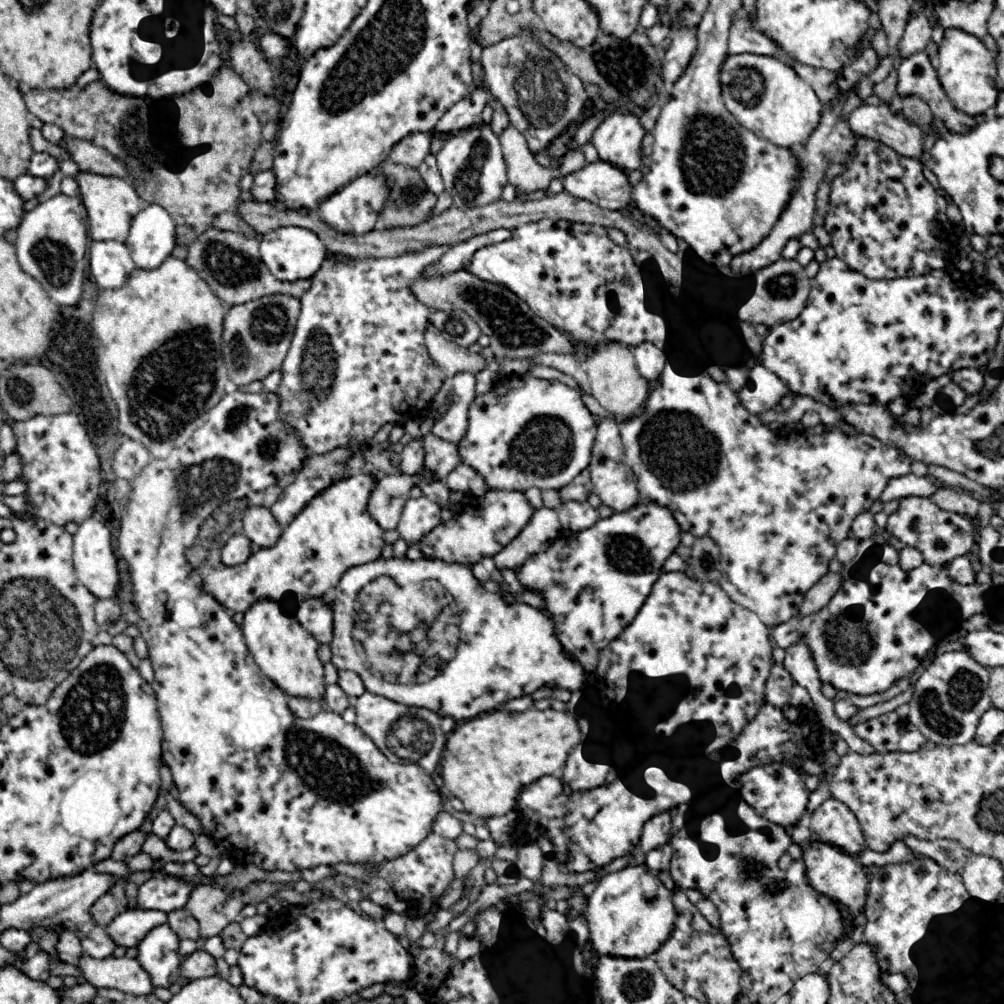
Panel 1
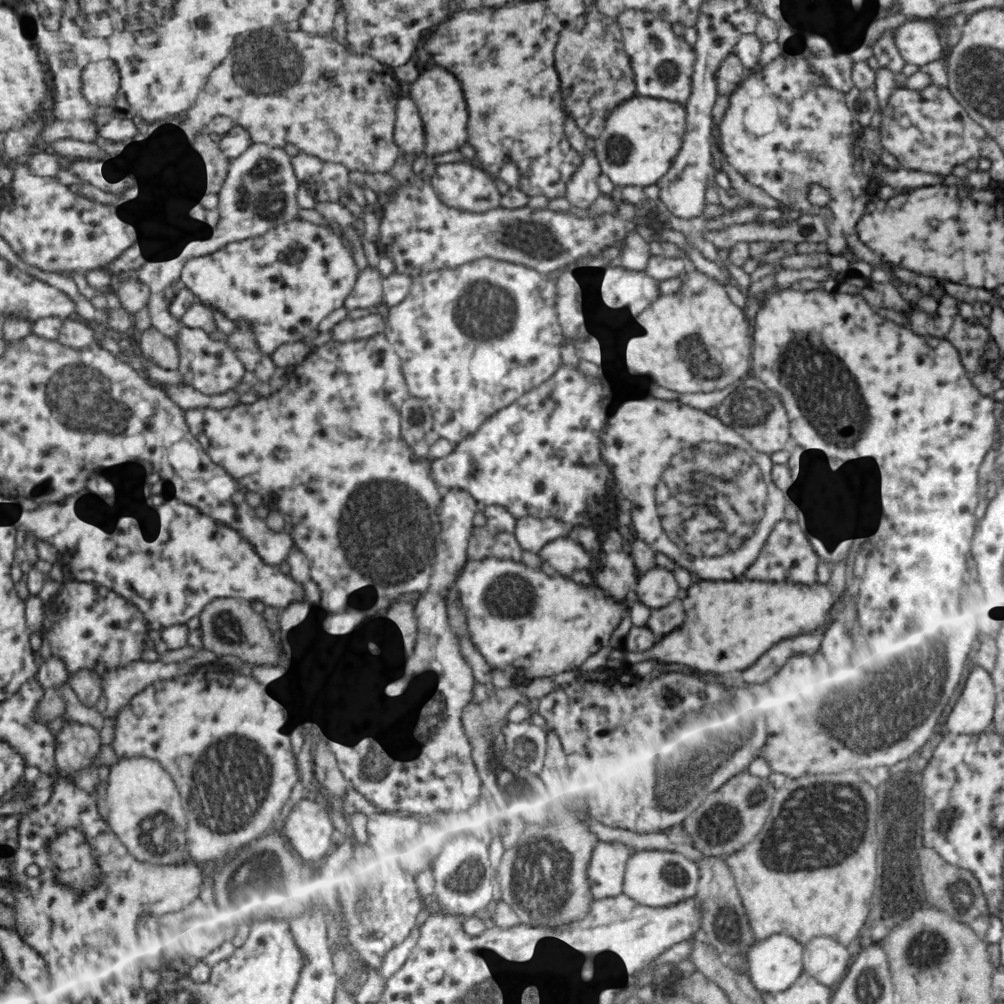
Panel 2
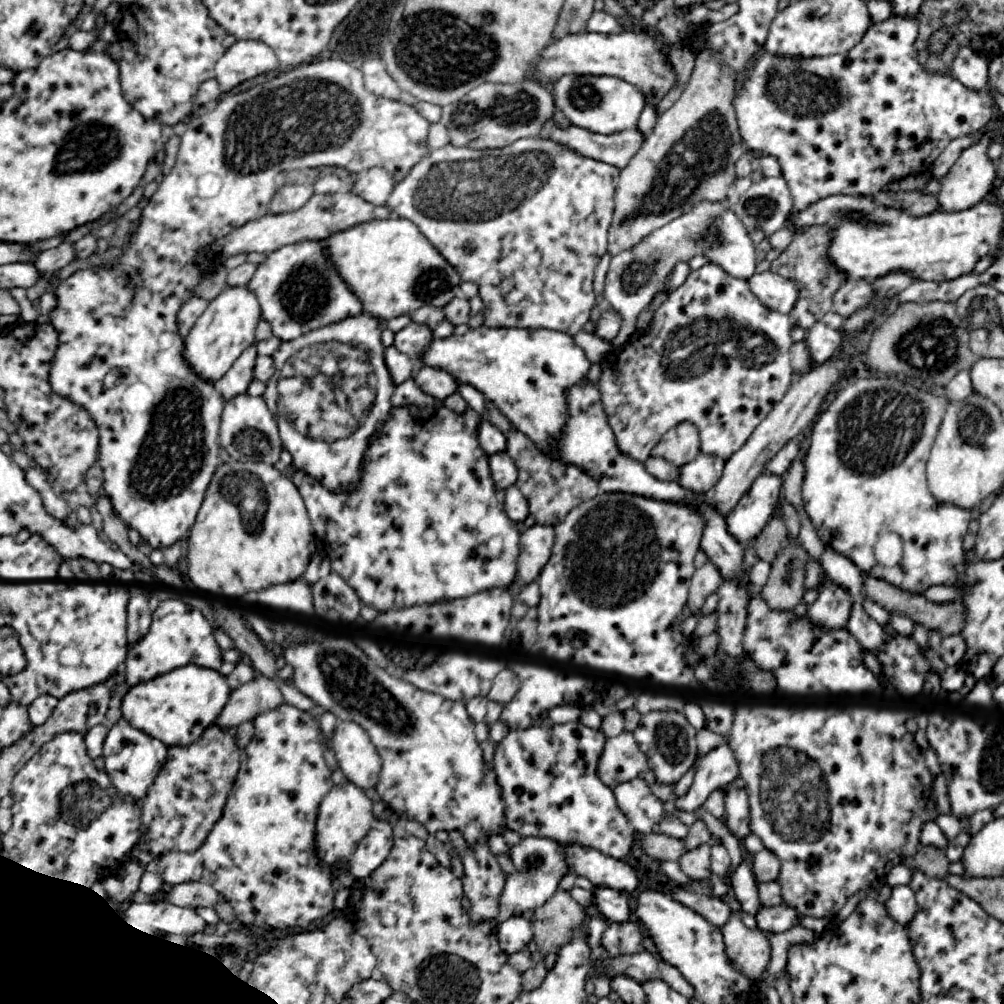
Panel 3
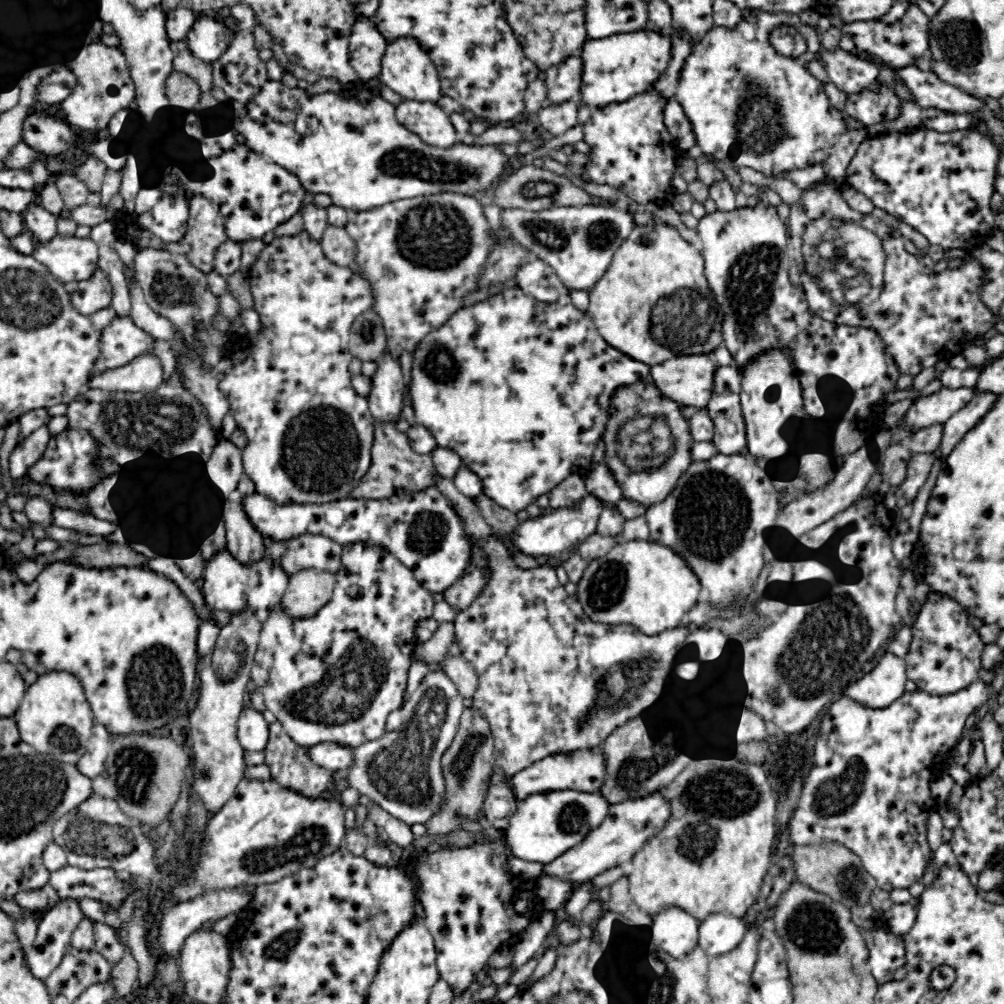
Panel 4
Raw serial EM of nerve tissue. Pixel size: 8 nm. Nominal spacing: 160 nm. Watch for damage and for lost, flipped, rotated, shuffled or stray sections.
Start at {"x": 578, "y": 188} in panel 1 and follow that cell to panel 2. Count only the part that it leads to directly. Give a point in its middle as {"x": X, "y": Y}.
{"x": 384, "y": 831}

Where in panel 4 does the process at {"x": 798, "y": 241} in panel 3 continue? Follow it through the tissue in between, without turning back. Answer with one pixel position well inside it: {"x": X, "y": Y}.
{"x": 291, "y": 767}

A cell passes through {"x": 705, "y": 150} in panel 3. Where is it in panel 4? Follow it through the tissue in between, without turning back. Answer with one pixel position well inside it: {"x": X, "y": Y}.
{"x": 468, "y": 764}

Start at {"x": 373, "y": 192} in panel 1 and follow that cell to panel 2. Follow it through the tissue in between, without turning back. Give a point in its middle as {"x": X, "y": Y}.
{"x": 606, "y": 873}

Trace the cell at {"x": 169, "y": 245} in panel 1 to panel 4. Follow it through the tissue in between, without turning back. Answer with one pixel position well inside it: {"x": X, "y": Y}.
{"x": 675, "y": 932}

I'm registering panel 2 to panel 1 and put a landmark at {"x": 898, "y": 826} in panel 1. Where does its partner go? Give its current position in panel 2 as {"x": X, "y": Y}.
{"x": 363, "y": 99}

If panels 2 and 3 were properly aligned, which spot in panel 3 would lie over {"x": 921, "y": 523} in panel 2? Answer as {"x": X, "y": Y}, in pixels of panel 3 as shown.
{"x": 166, "y": 248}

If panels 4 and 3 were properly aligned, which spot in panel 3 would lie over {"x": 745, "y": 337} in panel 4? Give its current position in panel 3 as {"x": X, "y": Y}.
{"x": 189, "y": 434}

